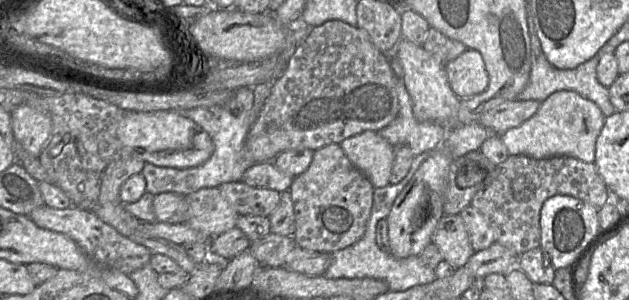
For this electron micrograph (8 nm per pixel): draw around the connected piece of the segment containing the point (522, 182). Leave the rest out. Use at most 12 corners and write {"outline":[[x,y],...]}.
{"outline":[[509,155],[474,195],[495,242],[540,247],[554,195],[613,200],[594,163]]}

